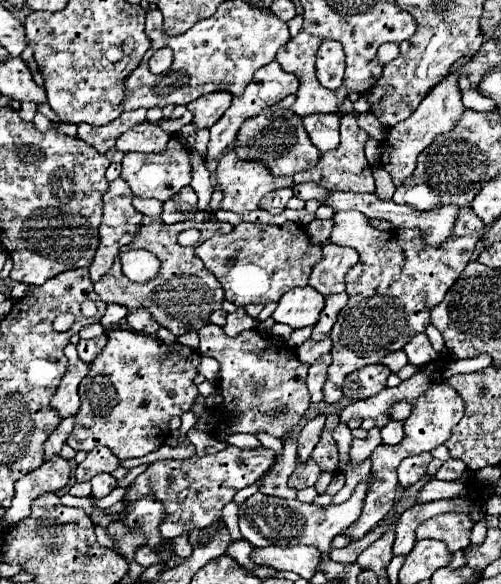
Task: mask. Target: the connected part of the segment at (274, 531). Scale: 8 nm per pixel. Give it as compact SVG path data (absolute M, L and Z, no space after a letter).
M369 476L357 484L351 498L343 504L329 504L329 506L317 506L317 504L305 504L299 500L285 500L285 498L273 498L265 496L261 492L253 494L249 500L245 500L239 506L239 530L247 542L253 546L271 546L273 542L277 546L295 546L295 544L309 544L319 548L325 556L331 550L331 540L339 536L349 524L357 520L363 508L365 492L369 490Z

